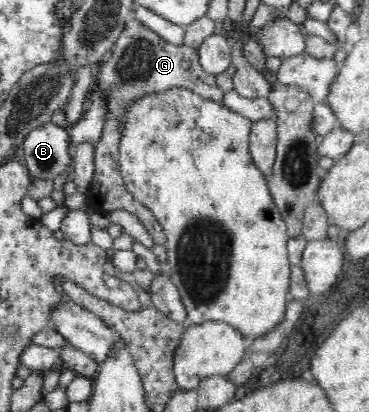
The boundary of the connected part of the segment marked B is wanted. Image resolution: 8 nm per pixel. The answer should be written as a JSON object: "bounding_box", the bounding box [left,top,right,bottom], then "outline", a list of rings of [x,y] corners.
{"bounding_box":[21,121,72,180],"outline":[[[52,121],[31,128],[21,142],[23,162],[32,177],[50,177],[53,180],[62,171],[70,169],[72,158],[67,154],[68,133]]]}

